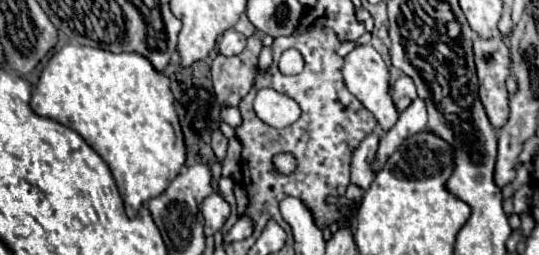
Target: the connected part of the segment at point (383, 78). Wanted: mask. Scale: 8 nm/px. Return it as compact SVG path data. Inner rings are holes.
M359 46L353 52L345 56L345 66L343 66L343 78L349 88L349 92L377 118L383 130L391 130L399 118L399 112L393 104L391 92L389 92L389 68L379 56L379 52L373 46Z

